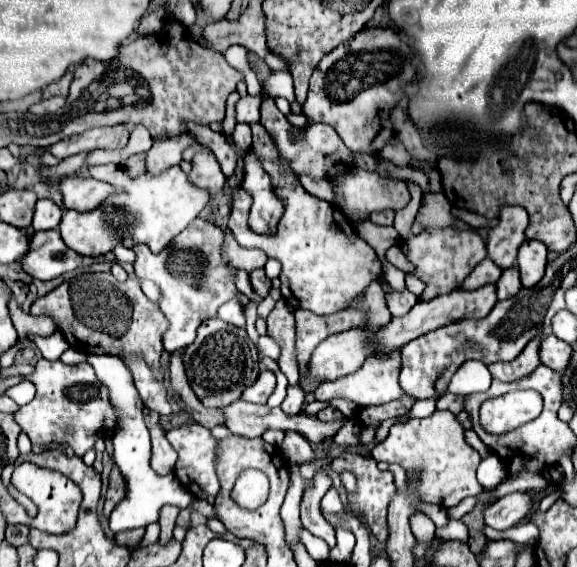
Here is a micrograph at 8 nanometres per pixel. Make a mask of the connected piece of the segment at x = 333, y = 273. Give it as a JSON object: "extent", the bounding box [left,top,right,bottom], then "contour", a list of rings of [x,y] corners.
{"extent":[228,123,382,315],"contour":[[[252,123],[250,127],[254,139],[252,147],[256,153],[260,153],[264,169],[270,173],[272,183],[276,185],[276,193],[284,197],[284,215],[274,235],[255,234],[248,227],[248,207],[252,205],[252,197],[248,197],[248,193],[238,187],[234,189],[228,229],[232,231],[238,245],[262,249],[268,257],[276,257],[282,263],[282,273],[278,279],[282,281],[282,297],[292,309],[308,309],[316,315],[332,315],[336,311],[344,311],[356,297],[366,291],[372,281],[382,275],[376,251],[364,239],[360,239],[356,227],[340,209],[304,191],[296,175],[286,171],[276,143],[260,123]]]}

